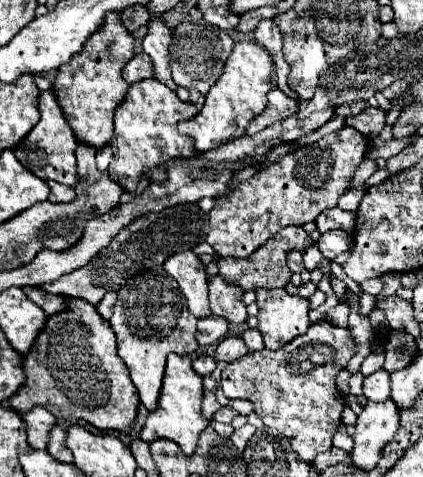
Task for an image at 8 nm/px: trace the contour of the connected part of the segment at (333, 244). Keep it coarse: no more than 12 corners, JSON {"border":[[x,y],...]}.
{"border":[[328,230],[318,244],[322,256],[334,260],[350,246],[344,230]]}

